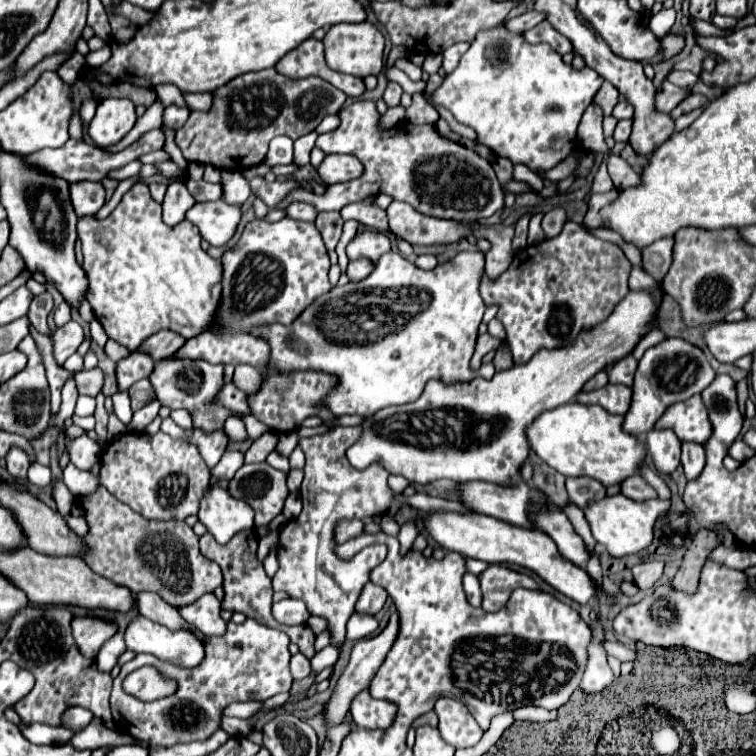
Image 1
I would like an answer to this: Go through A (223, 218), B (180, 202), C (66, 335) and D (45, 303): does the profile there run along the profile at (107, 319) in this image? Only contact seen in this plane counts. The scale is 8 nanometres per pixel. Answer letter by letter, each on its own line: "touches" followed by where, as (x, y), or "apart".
A: touches (195, 227)
B: touches (165, 222)
C: apart
D: apart

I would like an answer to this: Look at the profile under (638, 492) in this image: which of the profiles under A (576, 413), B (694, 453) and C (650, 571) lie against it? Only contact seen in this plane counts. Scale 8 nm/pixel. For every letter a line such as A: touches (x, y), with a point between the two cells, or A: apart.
A: touches (629, 476)
B: apart
C: apart

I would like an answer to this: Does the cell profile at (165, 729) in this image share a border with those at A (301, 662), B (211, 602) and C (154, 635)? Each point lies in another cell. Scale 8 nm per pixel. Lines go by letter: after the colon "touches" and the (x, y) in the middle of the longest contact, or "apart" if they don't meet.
A: touches (289, 668)
B: touches (220, 635)
C: touches (175, 664)

